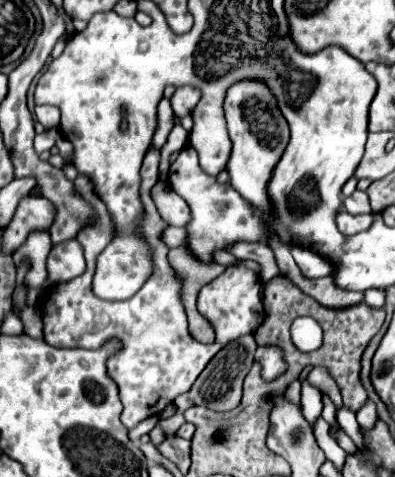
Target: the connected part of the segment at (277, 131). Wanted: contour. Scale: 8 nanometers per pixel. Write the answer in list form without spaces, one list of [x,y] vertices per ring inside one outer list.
[[[238,81],[230,85],[226,91],[224,117],[232,141],[232,151],[226,165],[226,171],[230,175],[230,185],[252,205],[268,211],[270,205],[268,205],[266,185],[274,171],[274,165],[282,157],[290,139],[288,123],[278,109],[278,101],[262,81]]]

